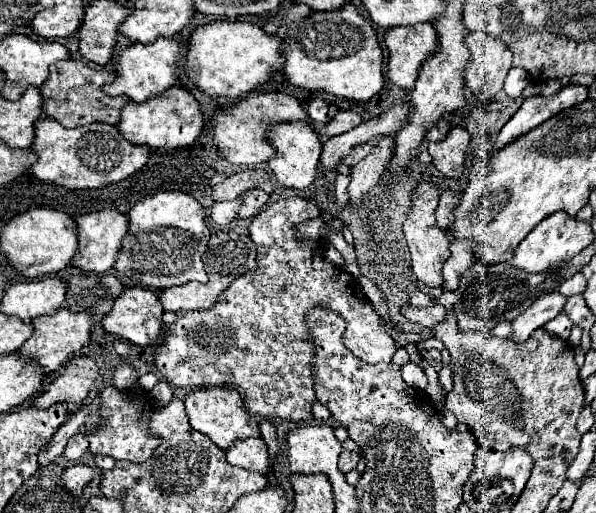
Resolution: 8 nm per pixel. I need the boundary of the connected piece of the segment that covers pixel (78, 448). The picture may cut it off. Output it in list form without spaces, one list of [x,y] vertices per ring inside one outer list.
[[[71,438],[65,446],[63,456],[67,460],[79,460],[85,454],[85,450],[87,450],[87,438]]]

